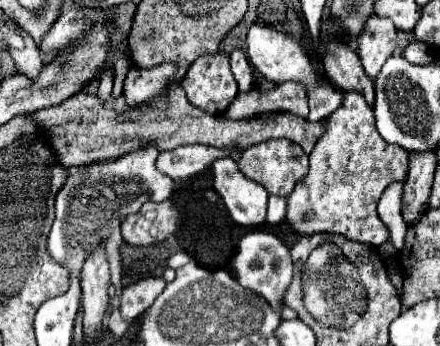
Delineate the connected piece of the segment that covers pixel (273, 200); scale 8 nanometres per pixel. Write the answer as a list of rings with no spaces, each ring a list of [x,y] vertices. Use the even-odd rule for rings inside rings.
[[[270,195],[266,223],[276,225],[276,223],[280,223],[284,219],[284,215],[286,215],[286,199],[284,197],[276,197],[276,195]]]

